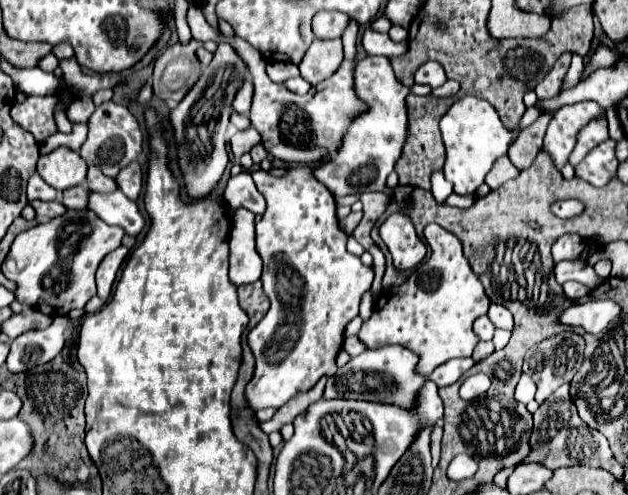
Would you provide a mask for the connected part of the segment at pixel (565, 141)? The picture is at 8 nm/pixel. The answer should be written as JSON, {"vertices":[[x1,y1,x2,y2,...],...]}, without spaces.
{"vertices":[[579,102,557,110,549,122,543,150,553,156,553,166,561,170,577,144,577,132,593,120,593,116,605,116,605,110,597,102]]}

